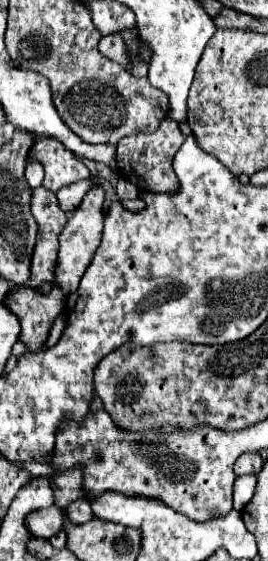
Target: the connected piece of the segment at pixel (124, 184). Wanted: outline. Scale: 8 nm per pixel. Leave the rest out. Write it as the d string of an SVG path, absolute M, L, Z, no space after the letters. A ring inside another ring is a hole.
M120 178L118 184L116 184L116 194L118 194L120 200L134 200L134 198L140 196L140 190L134 184L130 184L128 180Z

